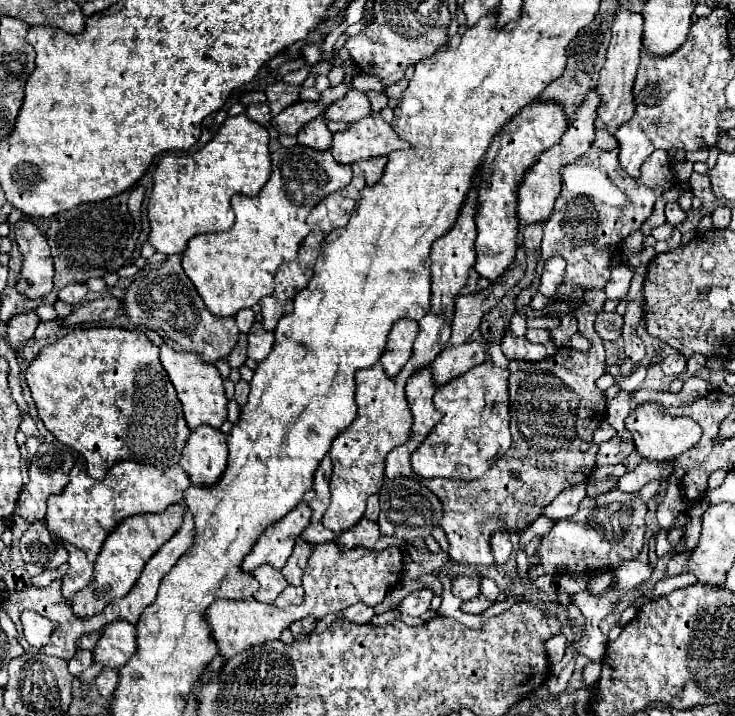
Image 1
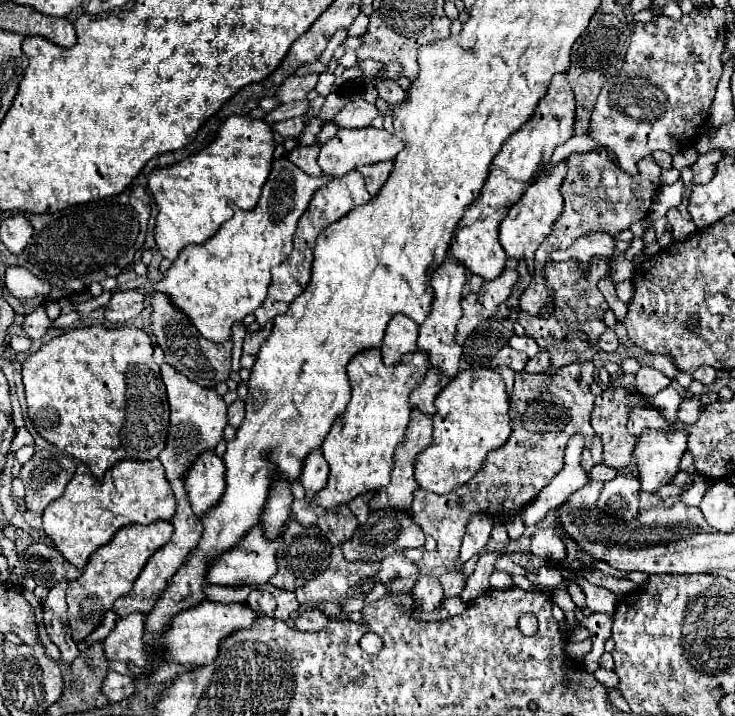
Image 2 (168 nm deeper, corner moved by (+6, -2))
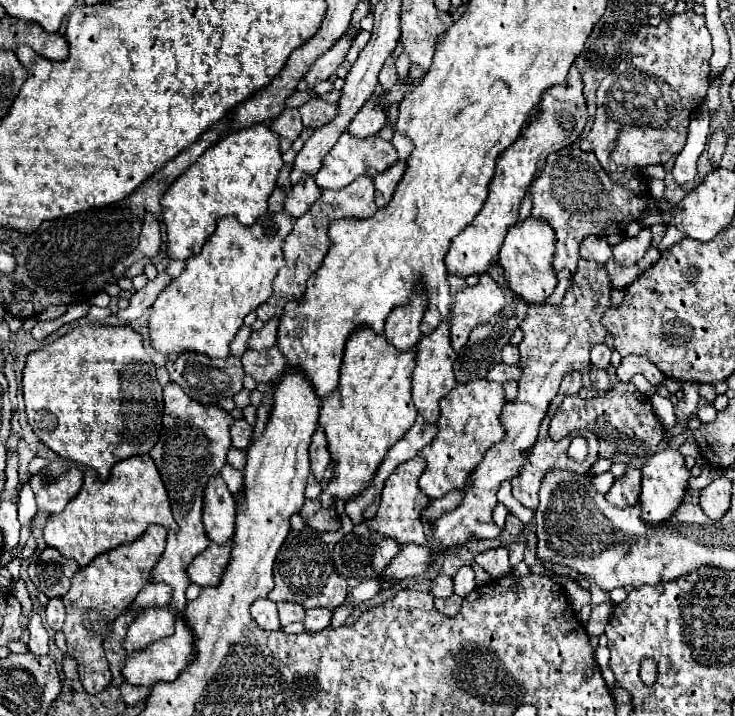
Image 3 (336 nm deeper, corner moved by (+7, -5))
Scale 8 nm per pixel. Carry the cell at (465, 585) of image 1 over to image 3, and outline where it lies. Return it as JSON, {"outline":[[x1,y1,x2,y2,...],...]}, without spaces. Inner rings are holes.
{"outline":[[496,547,496,549,488,549,480,555,476,555,474,559,484,571,488,571,494,579,496,577,502,577,502,575,508,575,512,569,510,569,510,563,508,563,508,549,506,547]]}

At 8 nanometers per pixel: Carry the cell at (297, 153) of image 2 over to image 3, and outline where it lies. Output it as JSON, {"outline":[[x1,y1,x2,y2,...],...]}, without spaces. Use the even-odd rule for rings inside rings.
{"outline":[[308,177,306,181,300,181,300,185,294,185,292,191,286,195,284,211,288,217,298,219,308,211,308,207,318,197,320,197,320,189,314,185,314,177]]}

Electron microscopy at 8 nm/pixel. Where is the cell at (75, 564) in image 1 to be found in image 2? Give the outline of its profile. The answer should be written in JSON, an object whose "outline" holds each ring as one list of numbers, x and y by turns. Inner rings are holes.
{"outline":[[61,580,49,590,49,596,43,602,43,616,45,616,43,620,47,626,49,638,61,650,61,658,67,664,71,664,77,658,79,650,77,650,77,644,71,636,69,622,67,622,67,604,65,604,67,586,69,586,69,580]]}

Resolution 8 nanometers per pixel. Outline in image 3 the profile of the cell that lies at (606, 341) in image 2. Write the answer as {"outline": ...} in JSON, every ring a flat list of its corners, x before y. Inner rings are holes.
{"outline":[[604,343,602,345,596,345,592,351,590,351,590,363,594,367,600,367,600,369,608,369,610,367,610,347,606,347]]}

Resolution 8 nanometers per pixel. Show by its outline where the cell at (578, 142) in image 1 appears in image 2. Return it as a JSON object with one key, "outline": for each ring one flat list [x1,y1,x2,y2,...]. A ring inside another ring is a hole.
{"outline":[[565,160,551,164,549,170,543,168,535,176,535,180,529,184,529,188,525,190,525,194,519,198,519,202,515,202,509,208,507,218,499,226,499,240,501,240,501,246,505,248,507,256,517,258,517,260,521,260,521,258,527,260,529,272,533,272,533,256,535,256,535,250,549,236,551,224,557,220,557,216,563,210,563,196,559,192,559,186,561,186,565,174,567,174]]}

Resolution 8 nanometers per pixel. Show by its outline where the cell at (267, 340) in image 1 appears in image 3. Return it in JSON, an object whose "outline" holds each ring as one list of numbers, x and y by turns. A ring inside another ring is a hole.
{"outline":[[274,315,270,321,264,323,262,329,254,331,248,339,248,347,250,349,270,349,276,345,276,335,278,335,278,321,280,317]]}

